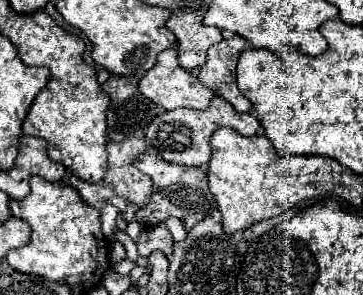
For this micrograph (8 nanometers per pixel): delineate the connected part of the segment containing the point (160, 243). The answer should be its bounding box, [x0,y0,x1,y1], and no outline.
[137,225,173,257]

